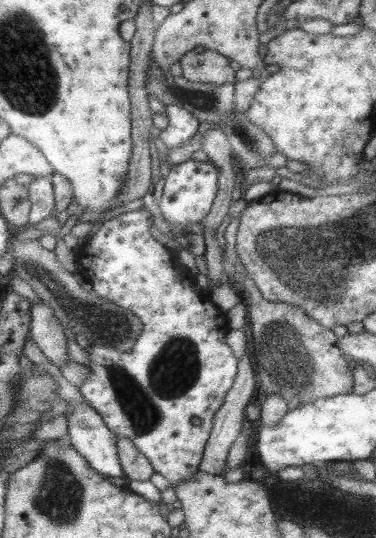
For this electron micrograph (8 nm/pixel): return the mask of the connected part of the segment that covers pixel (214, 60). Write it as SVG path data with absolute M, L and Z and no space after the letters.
M191 49L180 60L184 79L203 84L227 84L237 81L234 62L224 54L205 49L195 52Z

